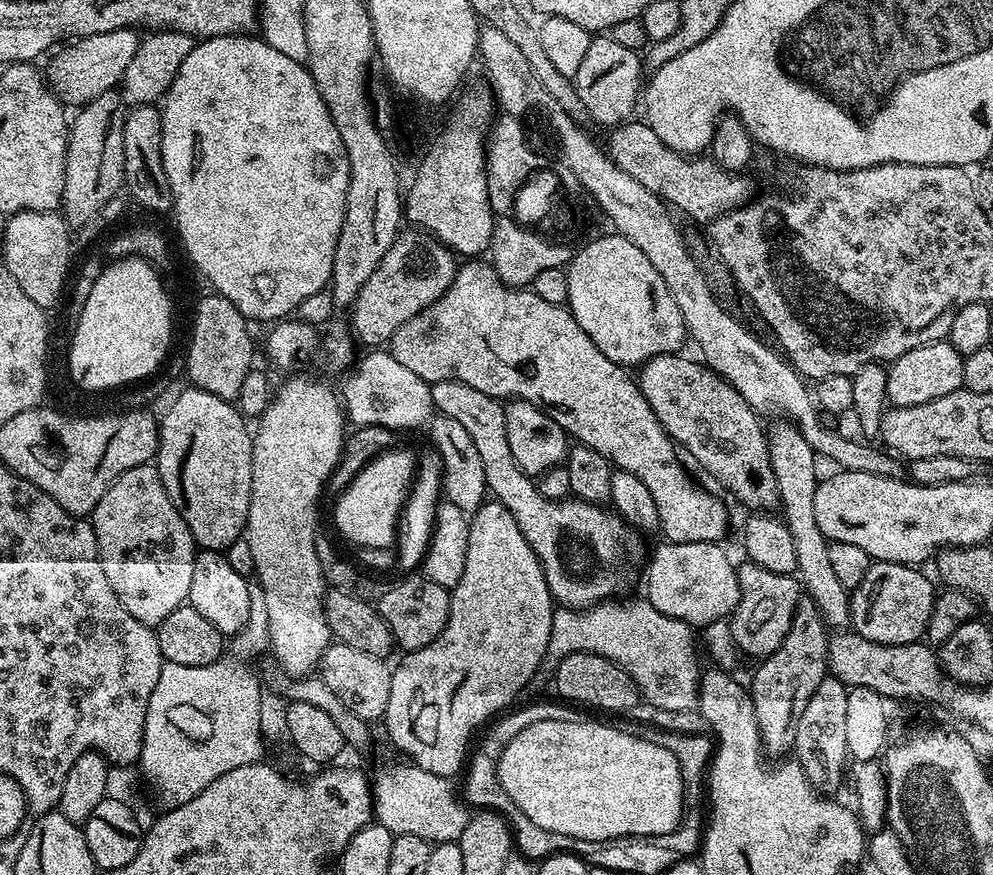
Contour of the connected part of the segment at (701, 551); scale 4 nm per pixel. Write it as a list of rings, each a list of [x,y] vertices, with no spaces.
[[[662,542],[649,555],[645,570],[646,600],[674,619],[697,628],[725,619],[736,608],[740,597],[736,568],[719,543]]]

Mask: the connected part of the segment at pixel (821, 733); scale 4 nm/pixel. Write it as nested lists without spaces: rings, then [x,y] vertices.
[[[831,674],[818,682],[818,690],[806,702],[802,718],[798,718],[798,734],[794,759],[802,766],[810,786],[821,794],[836,794],[840,788],[840,779],[845,779],[846,765],[850,757],[846,750],[846,694],[848,685]]]

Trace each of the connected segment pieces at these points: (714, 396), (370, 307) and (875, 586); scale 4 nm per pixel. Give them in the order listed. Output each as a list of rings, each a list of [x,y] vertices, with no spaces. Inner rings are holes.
[[[662,354],[661,356],[655,356],[654,358],[650,358],[644,364],[639,365],[638,373],[639,372],[640,376],[638,375],[638,383],[640,386],[640,393],[646,398],[646,402],[650,402],[650,410],[654,410],[654,414],[660,420],[660,425],[662,425],[664,431],[672,437],[673,441],[675,441],[677,445],[684,444],[685,450],[696,459],[698,467],[709,472],[709,474],[712,475],[738,503],[745,504],[746,507],[752,508],[748,510],[772,510],[777,507],[779,490],[777,490],[775,484],[774,466],[770,466],[766,430],[765,428],[762,428],[759,422],[759,420],[761,420],[759,415],[749,406],[749,403],[738,394],[736,388],[733,387],[732,384],[729,384],[727,380],[701,363],[699,359],[692,358],[692,360],[687,360],[687,358],[684,357],[684,354]]]
[[[415,226],[405,227],[394,238],[386,258],[378,262],[378,270],[366,278],[362,290],[358,290],[356,299],[350,305],[352,328],[350,332],[357,341],[368,346],[384,346],[391,341],[392,335],[414,314],[426,310],[454,282],[458,267],[457,253],[447,248],[426,231]]]
[[[878,560],[869,563],[866,578],[851,589],[851,627],[862,638],[879,644],[914,644],[927,633],[937,593],[919,567]]]

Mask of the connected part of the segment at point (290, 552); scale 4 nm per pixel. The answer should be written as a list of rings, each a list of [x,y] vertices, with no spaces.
[[[292,376],[280,389],[275,389],[252,437],[252,493],[246,539],[254,558],[255,583],[265,592],[271,659],[290,678],[313,675],[319,669],[322,654],[334,640],[324,613],[326,583],[315,550],[316,503],[344,450],[344,424],[346,413],[335,387],[312,376]]]

